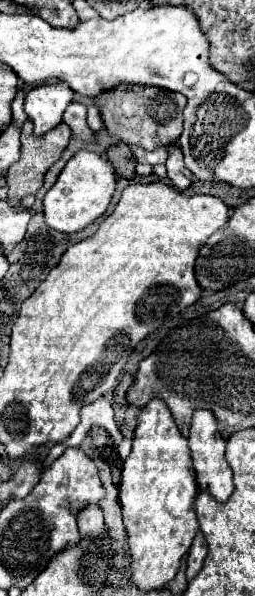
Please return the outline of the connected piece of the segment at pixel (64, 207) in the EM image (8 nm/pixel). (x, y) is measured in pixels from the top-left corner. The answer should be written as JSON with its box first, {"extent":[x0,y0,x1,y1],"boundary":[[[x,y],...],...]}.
{"extent":[45,151,115,233],"boundary":[[[77,151],[59,173],[57,183],[45,193],[45,223],[61,233],[75,233],[91,225],[97,217],[101,217],[107,211],[115,191],[115,181],[115,167],[109,159],[93,151]]]}

